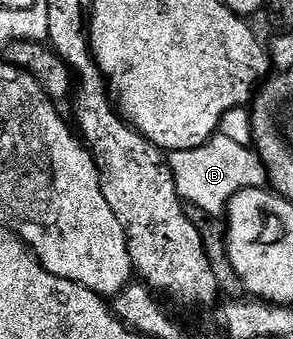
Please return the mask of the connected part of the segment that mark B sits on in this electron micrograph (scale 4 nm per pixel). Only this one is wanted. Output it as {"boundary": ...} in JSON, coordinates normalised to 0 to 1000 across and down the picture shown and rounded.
{"boundary":[[[737,398],[696,428],[645,445],[580,454],[590,528],[614,581],[645,605],[713,622],[713,634],[758,643],[775,625],[775,599],[795,575],[840,558],[891,558],[915,543],[911,499],[867,437],[826,428],[788,404]]]}

